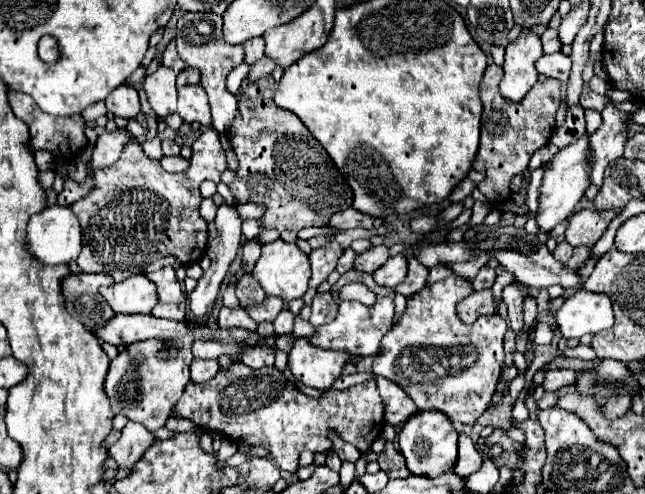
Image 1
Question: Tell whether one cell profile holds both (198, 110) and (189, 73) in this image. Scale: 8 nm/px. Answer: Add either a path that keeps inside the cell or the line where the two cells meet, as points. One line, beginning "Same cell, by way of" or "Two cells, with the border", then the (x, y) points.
Two cells, with the border (177, 87), (184, 87), (187, 85), (198, 85), (200, 83)

